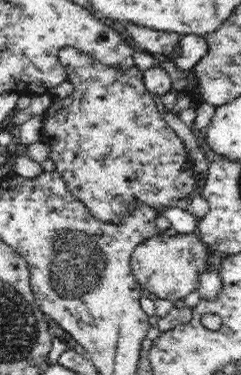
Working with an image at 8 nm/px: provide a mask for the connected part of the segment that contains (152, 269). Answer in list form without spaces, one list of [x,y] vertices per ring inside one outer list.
[[[196,233],[177,234],[174,237],[162,235],[140,244],[132,253],[130,266],[146,294],[174,302],[183,300],[199,287],[199,274],[208,268],[207,257],[210,250],[201,243]]]

